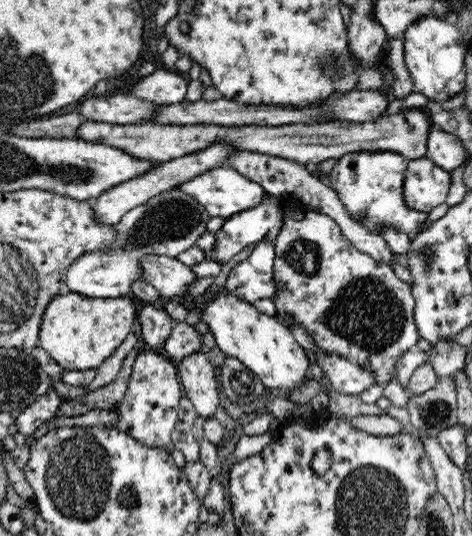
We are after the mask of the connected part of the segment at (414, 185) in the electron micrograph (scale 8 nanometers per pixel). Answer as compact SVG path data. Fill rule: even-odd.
M426 156L409 160L404 179L404 200L410 208L428 213L446 201L452 179L451 172Z

